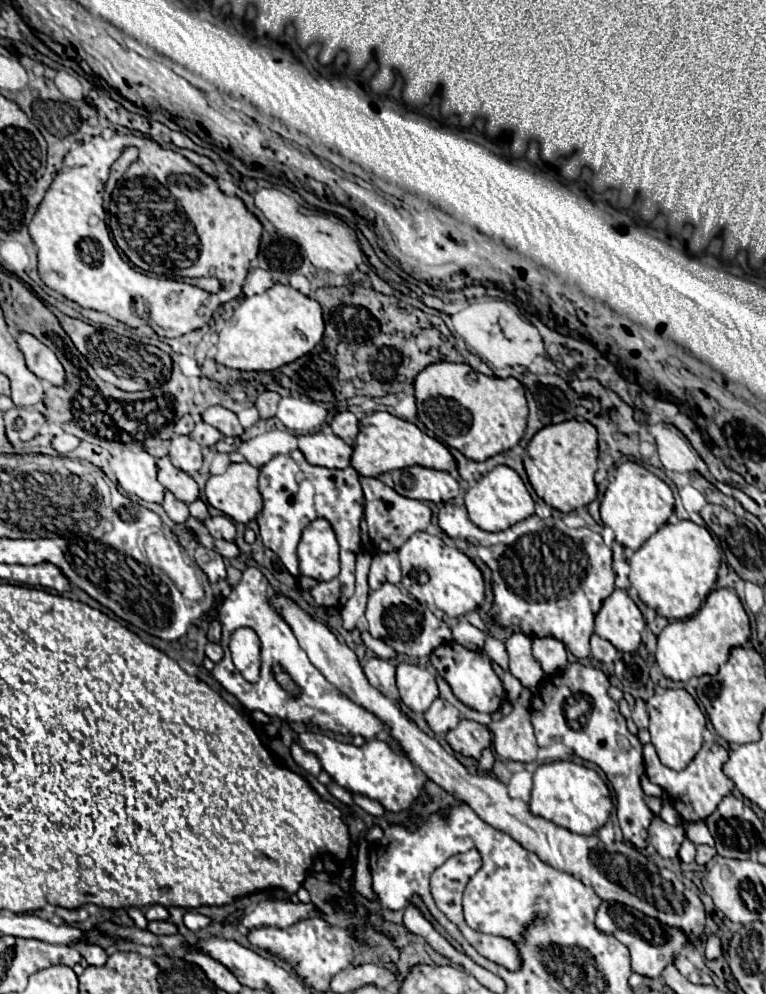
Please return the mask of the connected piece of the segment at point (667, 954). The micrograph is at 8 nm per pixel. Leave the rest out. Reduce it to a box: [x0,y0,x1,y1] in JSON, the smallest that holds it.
[594,902,686,978]

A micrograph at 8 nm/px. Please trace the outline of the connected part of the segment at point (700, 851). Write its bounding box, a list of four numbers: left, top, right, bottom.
[696,844,716,864]

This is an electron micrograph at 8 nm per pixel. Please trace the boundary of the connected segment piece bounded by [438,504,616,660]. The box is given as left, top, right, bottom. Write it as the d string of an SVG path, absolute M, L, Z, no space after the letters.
M444 504L438 512L438 524L440 528L450 536L450 538L460 538L460 540L466 540L466 542L472 542L474 548L476 548L476 554L482 558L482 562L492 570L492 590L494 590L494 614L496 614L496 622L504 628L518 628L520 632L524 632L526 636L530 638L542 638L542 636L552 636L556 640L560 640L578 660L586 660L590 658L590 636L594 634L594 618L596 618L596 612L600 610L602 602L614 592L614 578L616 578L616 572L612 568L612 550L602 542L602 536L592 532L590 528L568 528L560 518L538 518L538 516L530 516L514 526L510 526L508 530L502 530L502 532L486 532L486 530L480 530L470 518L468 518L468 512L464 506L456 506L456 504Z

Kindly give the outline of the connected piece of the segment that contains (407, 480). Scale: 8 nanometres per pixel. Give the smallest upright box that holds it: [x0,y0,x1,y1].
[392,466,458,502]

